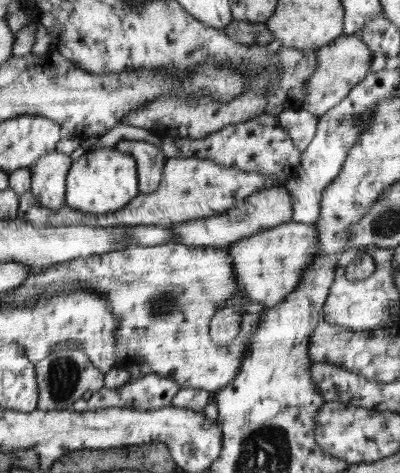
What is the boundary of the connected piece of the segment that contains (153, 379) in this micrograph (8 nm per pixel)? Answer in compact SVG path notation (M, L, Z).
M150 374L122 384L118 388L104 386L88 400L78 400L71 410L90 412L108 408L130 408L134 411L162 409L173 404L180 388L178 383L158 374Z

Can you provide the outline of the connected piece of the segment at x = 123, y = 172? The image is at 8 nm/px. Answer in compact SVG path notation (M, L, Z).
M115 147L86 151L73 161L73 167L66 175L65 206L84 214L120 211L141 193L137 173L137 161L134 157L116 150Z

